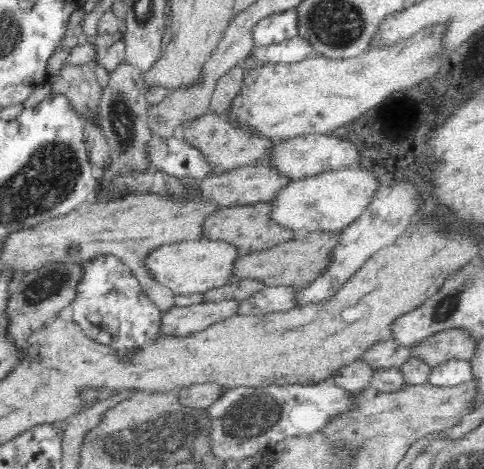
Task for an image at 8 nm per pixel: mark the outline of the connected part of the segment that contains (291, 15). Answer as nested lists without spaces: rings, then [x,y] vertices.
[[[291,8],[282,13],[274,13],[262,19],[254,30],[256,45],[268,47],[280,44],[299,35],[300,15],[298,8]]]

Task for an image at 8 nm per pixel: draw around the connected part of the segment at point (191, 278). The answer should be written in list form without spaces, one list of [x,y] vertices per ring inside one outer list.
[[[204,238],[158,248],[150,256],[148,267],[152,269],[157,282],[175,295],[194,294],[230,284],[230,280],[236,278],[236,266],[241,257],[241,248],[237,244],[222,239]]]

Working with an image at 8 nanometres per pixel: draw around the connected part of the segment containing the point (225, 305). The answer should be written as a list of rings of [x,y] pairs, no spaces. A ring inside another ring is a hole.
[[[238,300],[206,301],[186,307],[172,307],[162,316],[162,336],[188,337],[205,332],[226,318],[240,315]]]

